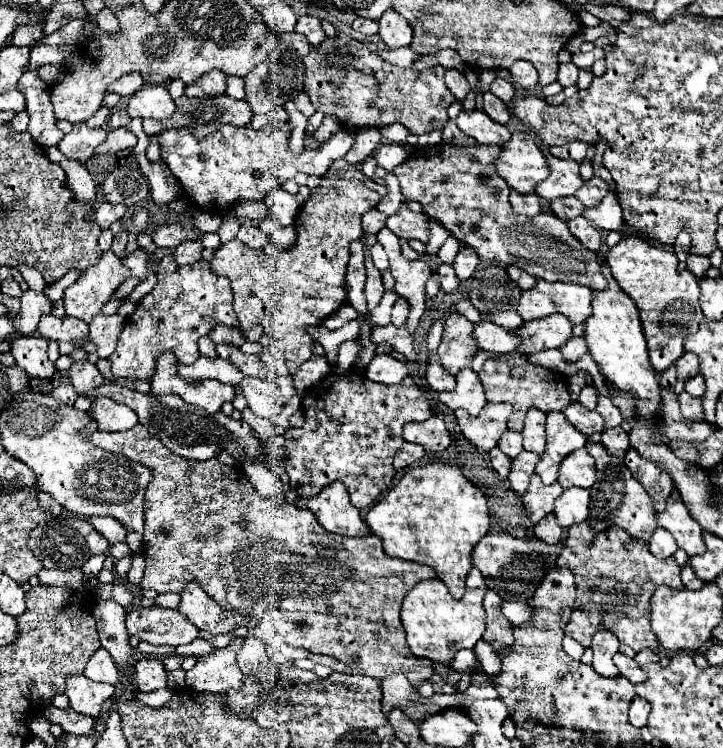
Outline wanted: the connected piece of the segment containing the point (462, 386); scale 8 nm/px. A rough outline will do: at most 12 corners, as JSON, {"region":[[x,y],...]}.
{"region":[[465,367],[453,391],[439,393],[449,409],[477,415],[487,403],[477,373]]}

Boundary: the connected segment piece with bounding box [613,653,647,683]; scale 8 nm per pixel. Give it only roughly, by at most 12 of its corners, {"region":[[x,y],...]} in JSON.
{"region":[[623,653],[613,657],[619,675],[641,683],[647,673]]}

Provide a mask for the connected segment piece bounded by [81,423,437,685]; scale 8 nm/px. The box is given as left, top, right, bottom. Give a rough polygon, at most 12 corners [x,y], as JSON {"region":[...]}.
{"region":[[141,423],[85,441],[153,473],[141,589],[197,581],[291,647],[409,673],[431,567],[333,535]]}

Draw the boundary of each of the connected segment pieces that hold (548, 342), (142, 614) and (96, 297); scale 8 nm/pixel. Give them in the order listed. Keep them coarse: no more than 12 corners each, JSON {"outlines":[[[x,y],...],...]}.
{"outlines":[[[563,315],[525,321],[519,355],[559,349],[571,337]],[[135,607],[129,635],[151,645],[185,645],[197,627],[175,609]],[[105,251],[65,289],[65,313],[91,323],[129,277]]]}

